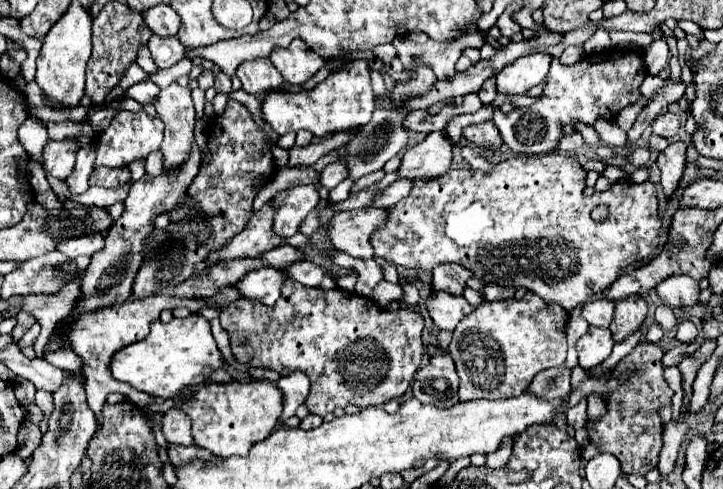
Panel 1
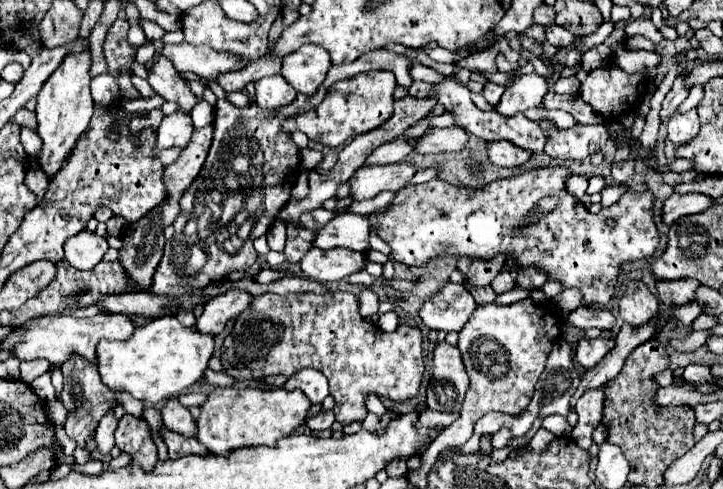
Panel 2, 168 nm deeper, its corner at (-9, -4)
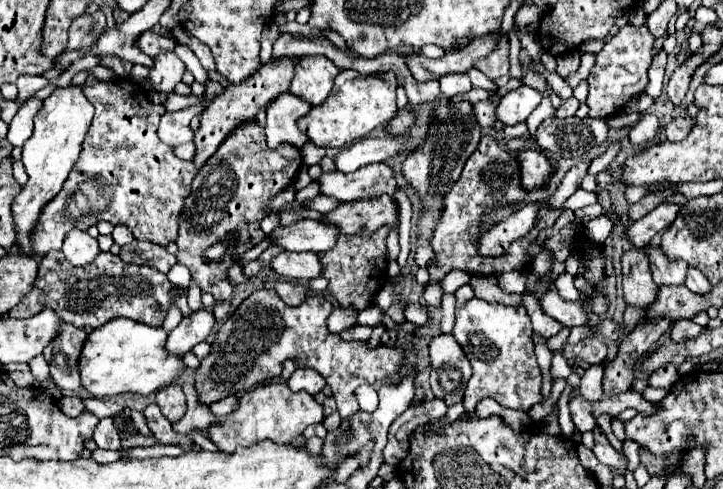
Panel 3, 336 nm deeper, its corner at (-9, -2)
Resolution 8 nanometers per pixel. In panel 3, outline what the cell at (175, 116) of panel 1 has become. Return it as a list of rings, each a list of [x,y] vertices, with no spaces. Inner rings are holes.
[[[161,50],[161,54],[153,58],[153,62],[155,62],[155,68],[151,70],[149,80],[153,82],[155,90],[169,94],[181,82],[185,64],[175,56],[173,50]]]

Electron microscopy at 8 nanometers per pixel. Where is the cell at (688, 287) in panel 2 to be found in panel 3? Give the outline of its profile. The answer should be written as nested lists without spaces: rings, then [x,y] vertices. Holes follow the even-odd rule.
[[[661,246],[649,248],[649,262],[651,262],[653,280],[657,282],[657,286],[685,282],[687,262],[673,262],[671,258],[665,258],[665,252],[661,250]]]

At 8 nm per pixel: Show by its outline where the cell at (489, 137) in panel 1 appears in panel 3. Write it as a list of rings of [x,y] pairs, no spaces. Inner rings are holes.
[[[523,150],[519,152],[519,162],[521,162],[521,182],[527,190],[541,190],[547,186],[553,166],[549,164],[547,156],[539,150]]]

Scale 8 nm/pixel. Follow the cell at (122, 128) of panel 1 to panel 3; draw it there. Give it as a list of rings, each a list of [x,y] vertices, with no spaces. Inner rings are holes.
[[[170,93],[168,94],[168,97],[164,105],[165,105],[166,111],[168,112],[177,111],[179,109],[183,109],[185,107],[200,103],[203,96],[204,95],[198,96],[198,97],[194,95],[184,96],[184,95],[178,95],[175,93]]]

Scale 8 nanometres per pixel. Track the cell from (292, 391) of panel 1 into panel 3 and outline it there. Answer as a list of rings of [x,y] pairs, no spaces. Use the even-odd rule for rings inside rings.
[[[297,368],[293,372],[293,376],[287,380],[289,388],[293,392],[309,392],[309,394],[317,394],[323,390],[325,386],[325,380],[321,378],[321,374],[317,370],[311,370],[311,368]]]

